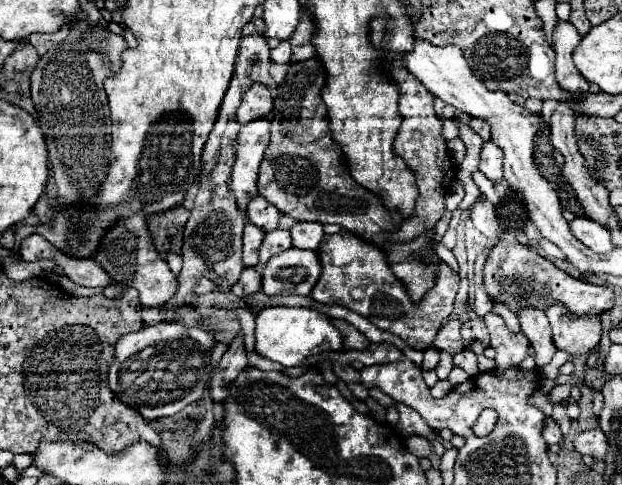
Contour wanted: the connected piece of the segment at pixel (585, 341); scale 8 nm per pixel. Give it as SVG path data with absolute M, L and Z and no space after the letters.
M560 304L550 306L546 316L550 320L554 344L558 350L568 352L570 356L578 356L598 346L602 334L598 316L574 316Z

